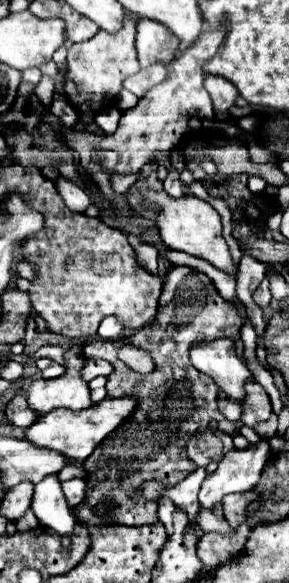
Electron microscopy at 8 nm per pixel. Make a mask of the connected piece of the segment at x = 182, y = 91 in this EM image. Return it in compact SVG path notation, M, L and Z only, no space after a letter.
M223 27L205 29L193 47L179 53L179 57L175 57L167 65L167 69L169 69L167 79L163 83L155 85L153 89L149 89L133 109L127 109L121 113L119 127L113 135L95 135L95 133L65 129L65 139L67 139L69 147L79 153L79 165L85 169L85 173L91 175L97 189L101 193L105 193L109 201L117 201L117 197L119 197L111 187L113 173L137 175L141 171L141 167L153 159L155 153L173 151L179 145L179 141L183 139L185 131L189 131L189 125L187 125L189 117L215 118L209 93L203 87L203 81L205 81L203 65L209 57L213 57L213 53L217 51L217 47L223 41L223 35L225 35Z

